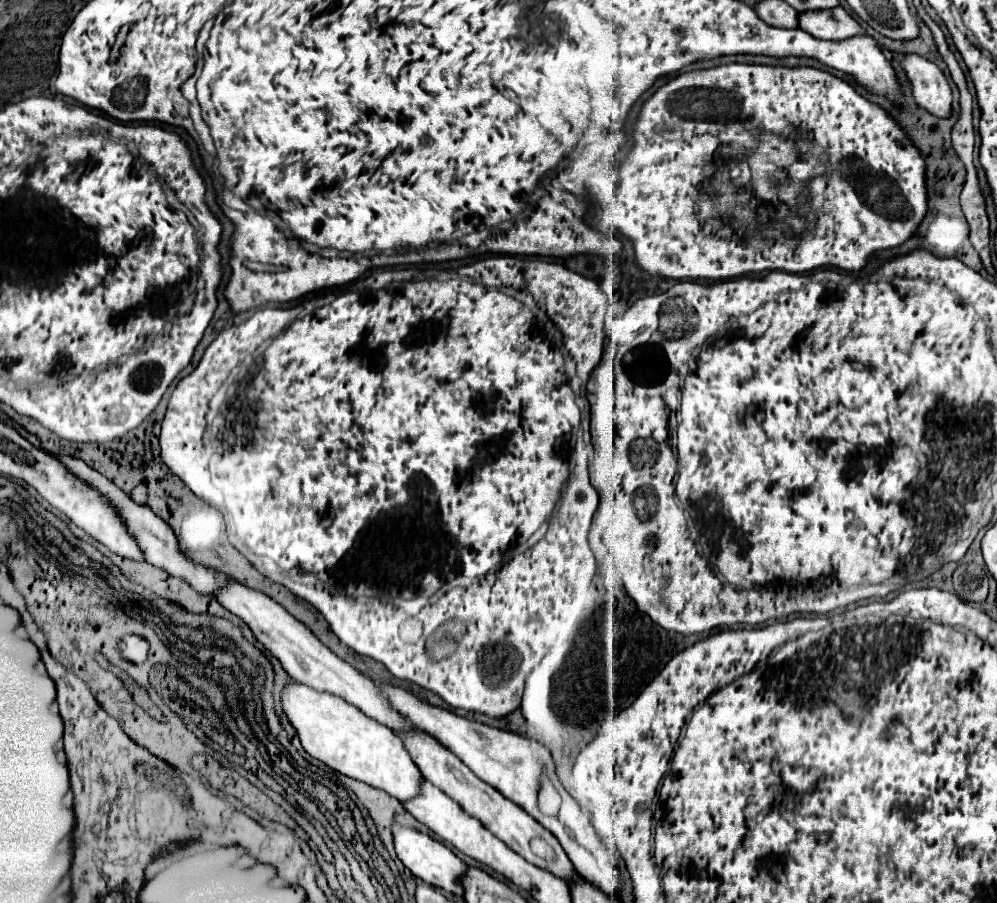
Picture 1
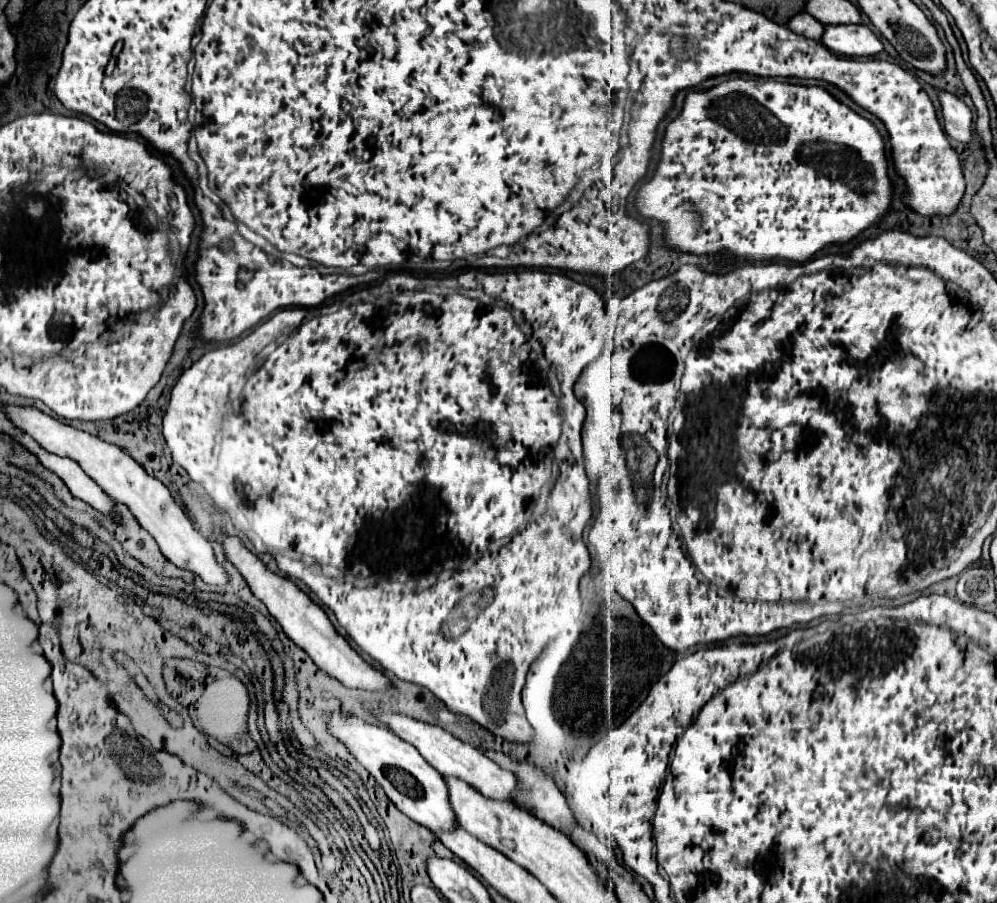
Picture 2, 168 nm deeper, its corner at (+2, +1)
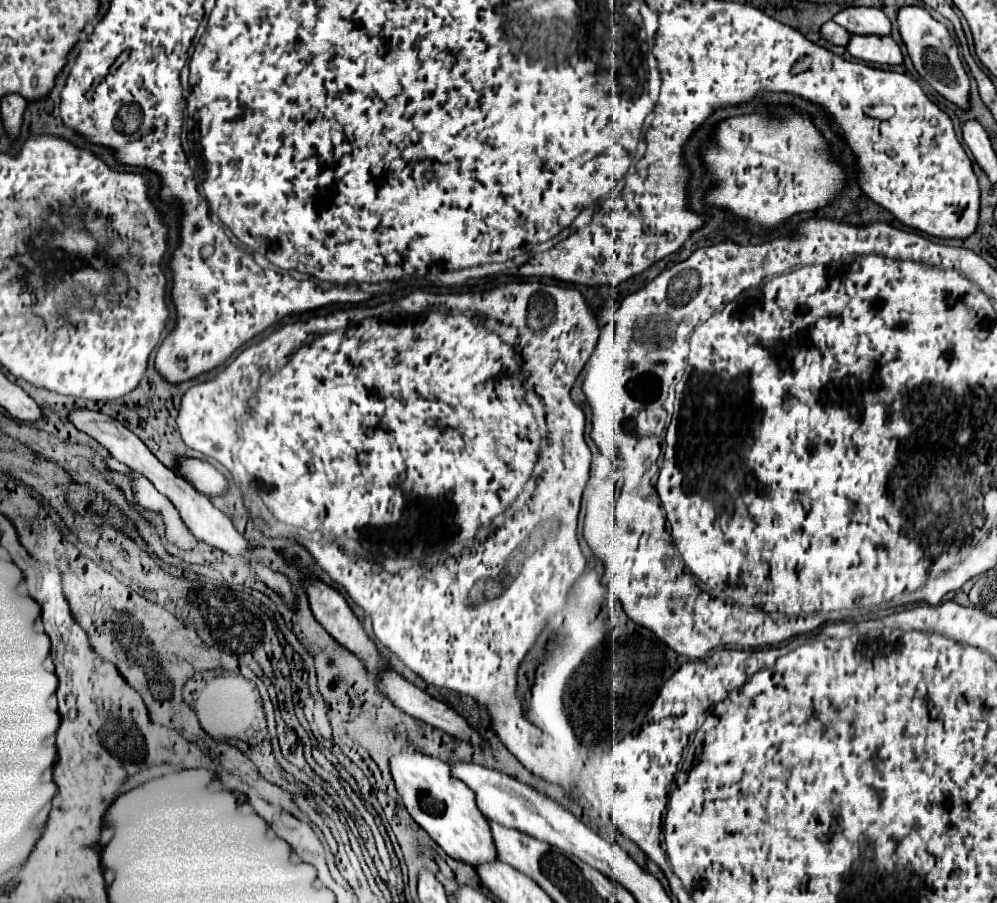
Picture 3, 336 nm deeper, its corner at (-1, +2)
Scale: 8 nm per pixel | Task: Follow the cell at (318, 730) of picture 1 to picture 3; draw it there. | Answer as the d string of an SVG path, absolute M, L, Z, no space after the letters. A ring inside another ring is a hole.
M403 752L391 758L391 774L397 784L397 792L405 802L405 808L413 820L453 858L479 868L481 862L495 862L495 844L487 818L475 806L475 796L465 782L451 774L449 764L425 754Z

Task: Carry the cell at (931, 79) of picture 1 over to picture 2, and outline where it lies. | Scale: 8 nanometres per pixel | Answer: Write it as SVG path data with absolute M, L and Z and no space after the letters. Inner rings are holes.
M936 89L940 105L942 105L942 117L944 117L944 131L954 141L970 141L970 123L972 113L970 109L952 93L944 89Z

